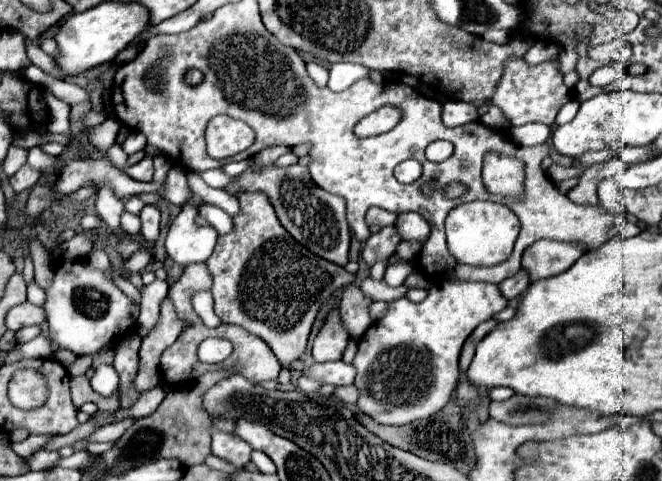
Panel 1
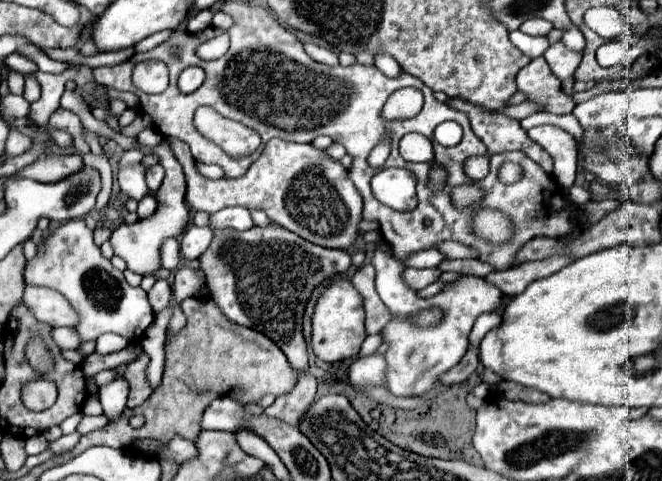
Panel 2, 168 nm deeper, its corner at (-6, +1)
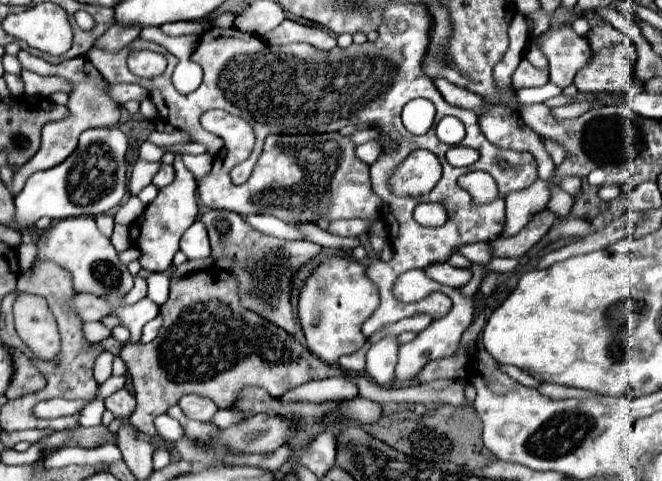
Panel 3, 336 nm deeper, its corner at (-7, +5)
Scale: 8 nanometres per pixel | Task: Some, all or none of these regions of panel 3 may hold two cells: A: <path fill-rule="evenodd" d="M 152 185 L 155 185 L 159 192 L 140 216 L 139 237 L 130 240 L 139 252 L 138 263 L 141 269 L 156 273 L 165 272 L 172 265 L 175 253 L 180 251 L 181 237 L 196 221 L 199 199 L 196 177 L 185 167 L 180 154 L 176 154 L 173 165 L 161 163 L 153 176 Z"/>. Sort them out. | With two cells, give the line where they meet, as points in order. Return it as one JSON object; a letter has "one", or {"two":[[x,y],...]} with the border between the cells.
{"A":{"two":[[173,165],[175,173],[173,180],[159,189]]}}

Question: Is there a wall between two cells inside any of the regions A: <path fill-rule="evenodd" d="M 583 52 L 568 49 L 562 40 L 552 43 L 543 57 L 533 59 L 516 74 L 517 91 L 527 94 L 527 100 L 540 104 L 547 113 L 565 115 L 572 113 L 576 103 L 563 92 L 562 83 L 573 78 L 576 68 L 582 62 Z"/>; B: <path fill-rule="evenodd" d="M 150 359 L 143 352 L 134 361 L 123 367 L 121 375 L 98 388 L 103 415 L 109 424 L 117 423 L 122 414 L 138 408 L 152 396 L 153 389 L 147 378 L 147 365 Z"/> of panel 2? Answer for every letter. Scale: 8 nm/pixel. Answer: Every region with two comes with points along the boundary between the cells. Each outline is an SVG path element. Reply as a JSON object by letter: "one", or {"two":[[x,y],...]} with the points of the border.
{"A":{"two":[[544,56],[543,58],[551,72],[561,83]]},"B":{"two":[[121,373],[128,386],[126,397],[127,410]]}}

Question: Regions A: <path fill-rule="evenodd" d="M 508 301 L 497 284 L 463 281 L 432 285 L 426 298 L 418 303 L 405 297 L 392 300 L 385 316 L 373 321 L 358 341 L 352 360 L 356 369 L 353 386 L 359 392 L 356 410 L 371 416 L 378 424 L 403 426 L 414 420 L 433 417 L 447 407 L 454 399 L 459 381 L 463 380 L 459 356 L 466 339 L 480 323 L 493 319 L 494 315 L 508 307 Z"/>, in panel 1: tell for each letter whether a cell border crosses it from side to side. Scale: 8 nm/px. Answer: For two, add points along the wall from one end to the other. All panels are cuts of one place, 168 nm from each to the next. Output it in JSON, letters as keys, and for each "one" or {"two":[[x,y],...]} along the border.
{"A":"one"}

